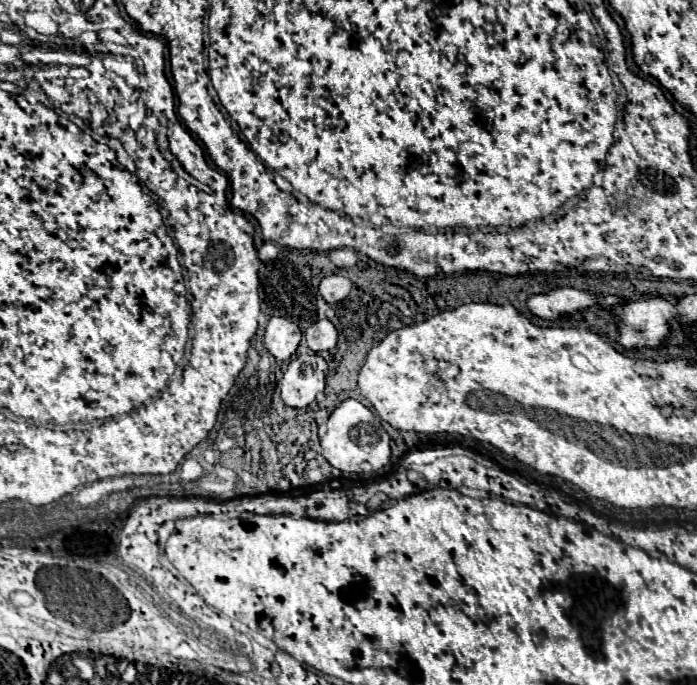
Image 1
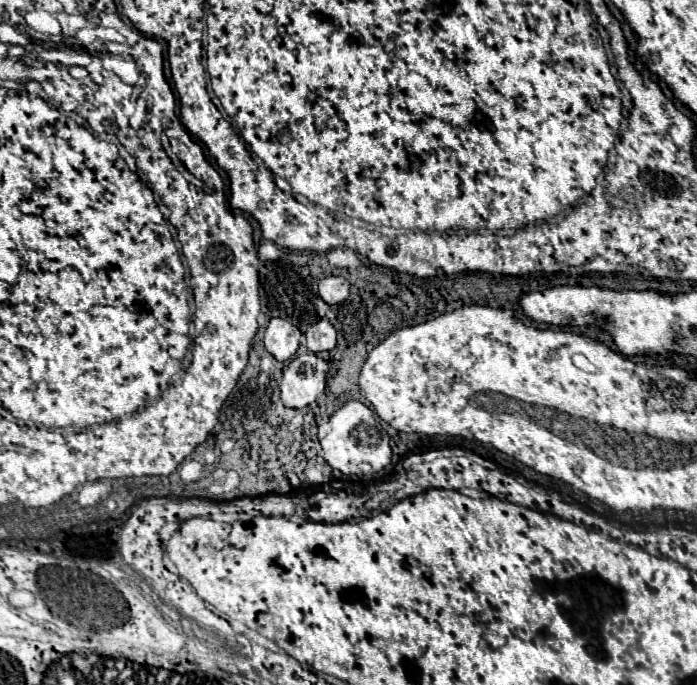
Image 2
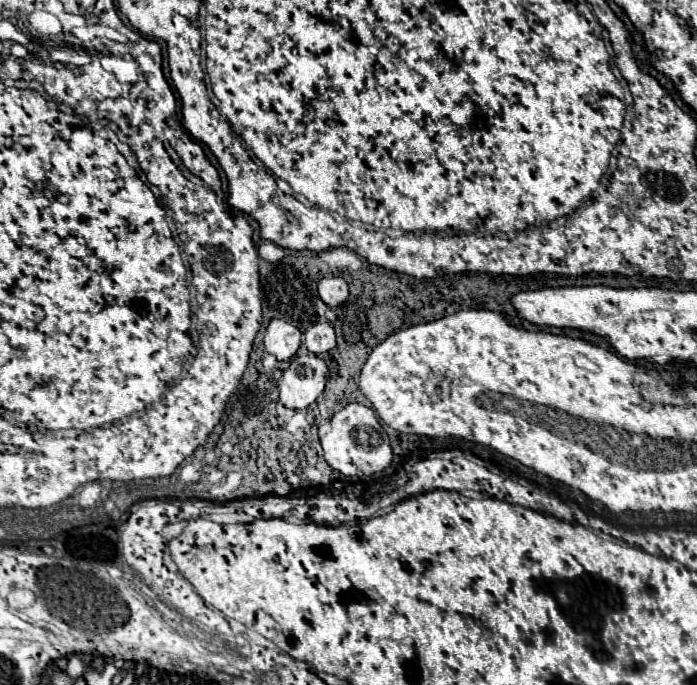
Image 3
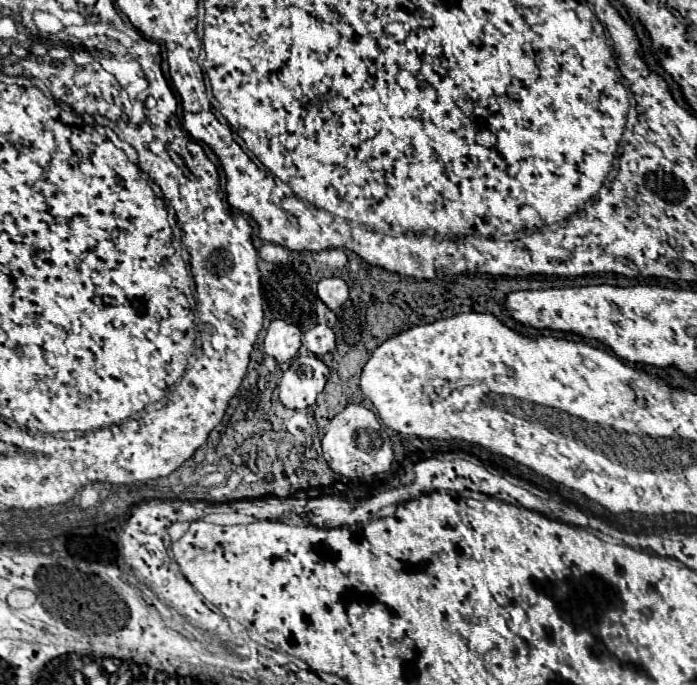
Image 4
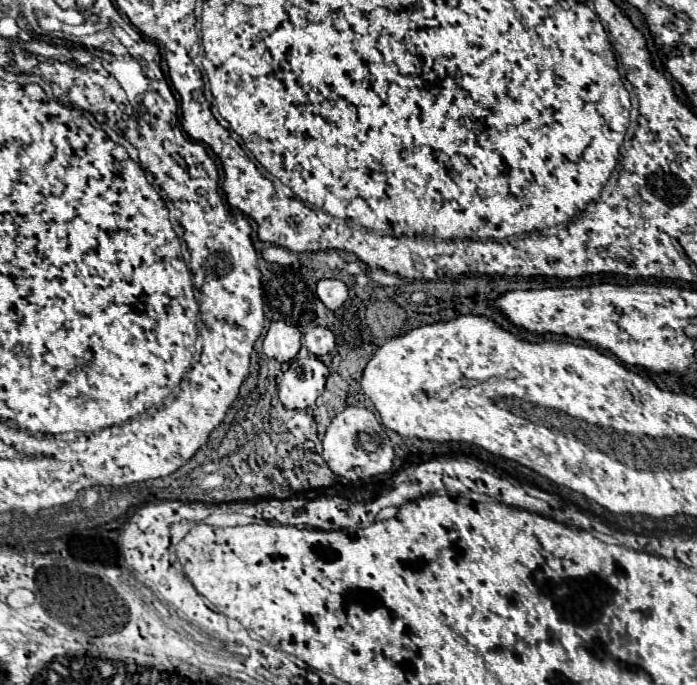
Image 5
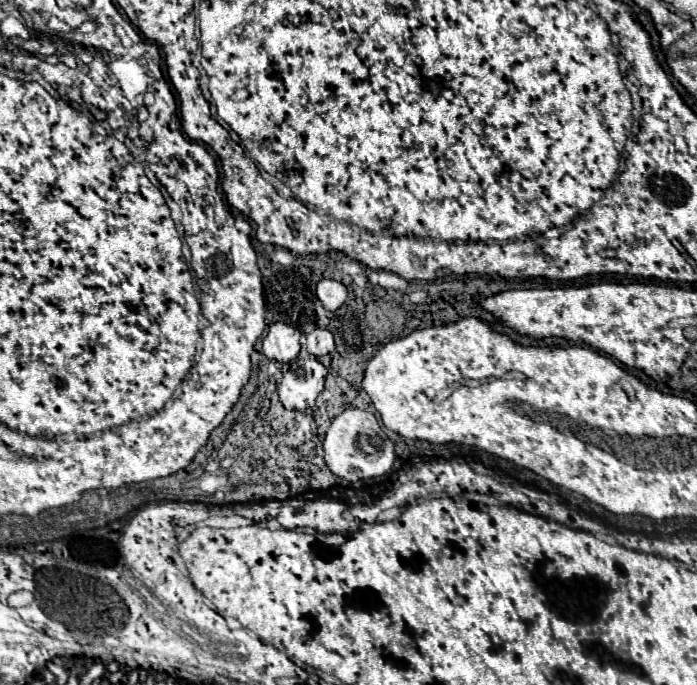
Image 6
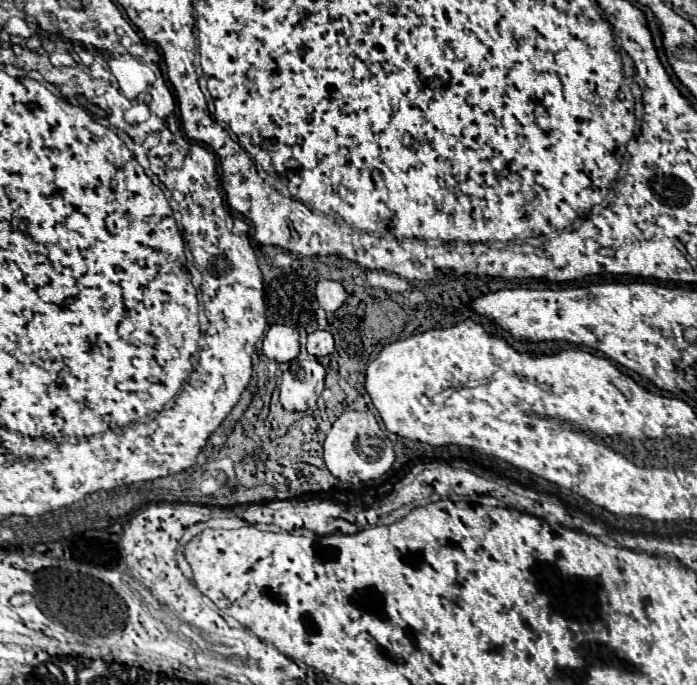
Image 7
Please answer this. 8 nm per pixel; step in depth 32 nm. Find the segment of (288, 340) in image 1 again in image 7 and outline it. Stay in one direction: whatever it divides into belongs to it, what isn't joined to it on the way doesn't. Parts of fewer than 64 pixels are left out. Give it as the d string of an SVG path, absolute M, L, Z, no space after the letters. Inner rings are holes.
M272 324L264 338L264 354L276 362L290 362L300 352L300 334L292 326Z

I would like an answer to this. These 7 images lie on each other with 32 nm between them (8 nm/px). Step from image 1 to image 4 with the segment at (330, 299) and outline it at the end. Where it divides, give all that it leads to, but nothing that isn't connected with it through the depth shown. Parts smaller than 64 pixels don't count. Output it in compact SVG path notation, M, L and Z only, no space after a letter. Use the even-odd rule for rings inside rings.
M322 278L318 282L318 296L328 308L338 308L348 300L348 284L342 278Z

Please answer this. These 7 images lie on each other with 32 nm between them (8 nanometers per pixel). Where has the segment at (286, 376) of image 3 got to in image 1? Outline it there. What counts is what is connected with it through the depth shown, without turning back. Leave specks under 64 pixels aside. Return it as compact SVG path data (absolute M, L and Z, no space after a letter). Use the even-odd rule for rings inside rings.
M314 352L294 356L282 376L280 390L286 406L306 408L314 402L316 394L324 392L326 362Z

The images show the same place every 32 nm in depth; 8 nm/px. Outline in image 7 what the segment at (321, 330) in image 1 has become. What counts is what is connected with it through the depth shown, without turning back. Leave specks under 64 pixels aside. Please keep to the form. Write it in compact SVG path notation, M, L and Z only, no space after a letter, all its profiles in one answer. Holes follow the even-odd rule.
M314 330L312 334L308 334L308 342L306 342L306 350L312 356L328 356L334 352L334 340L332 334L326 330Z

